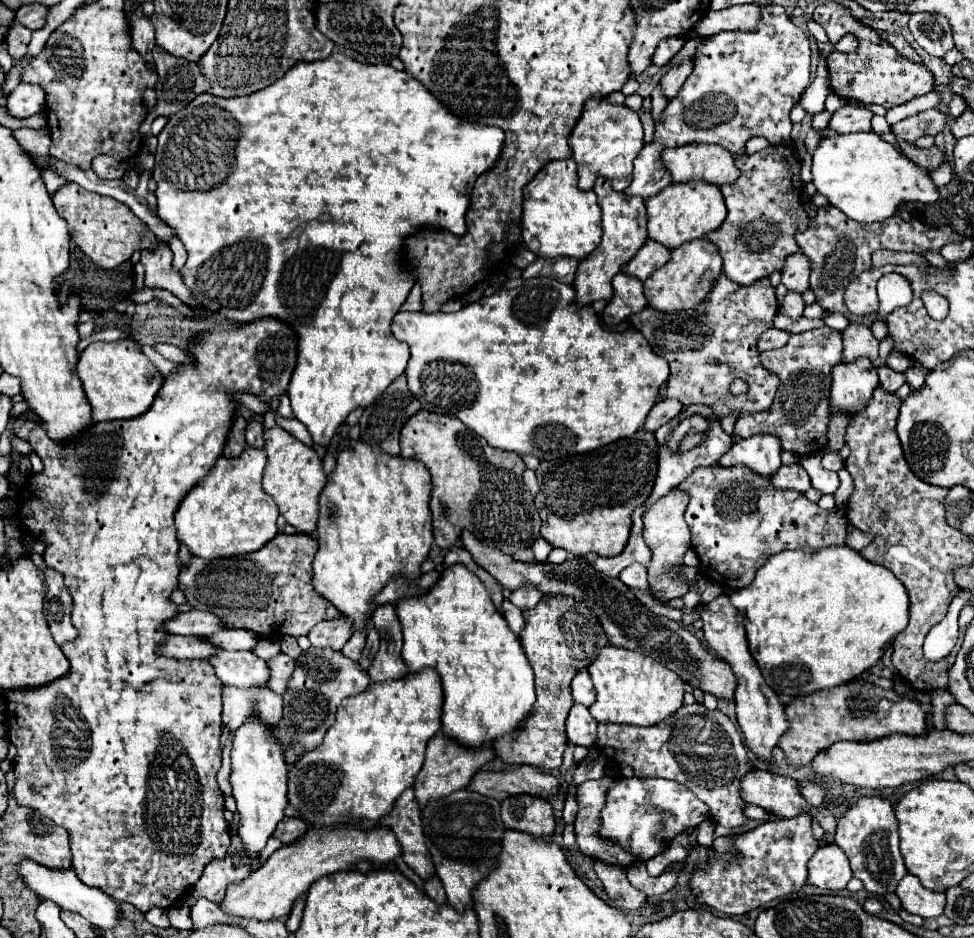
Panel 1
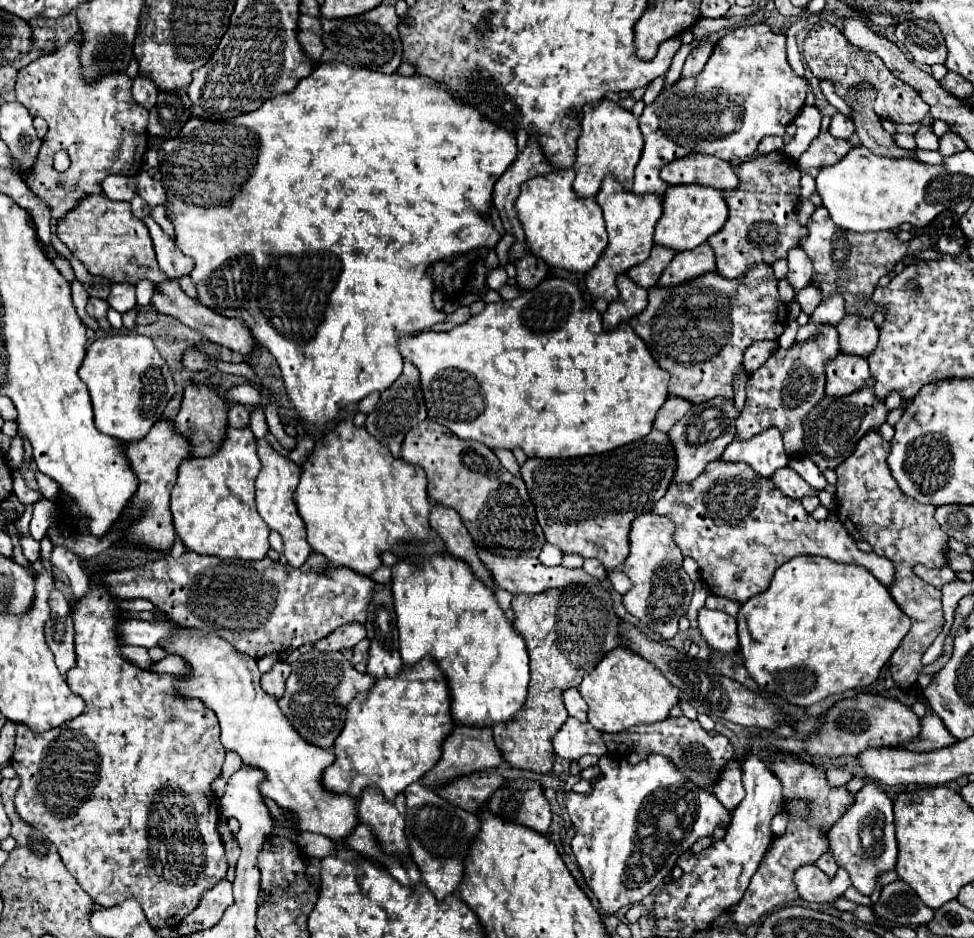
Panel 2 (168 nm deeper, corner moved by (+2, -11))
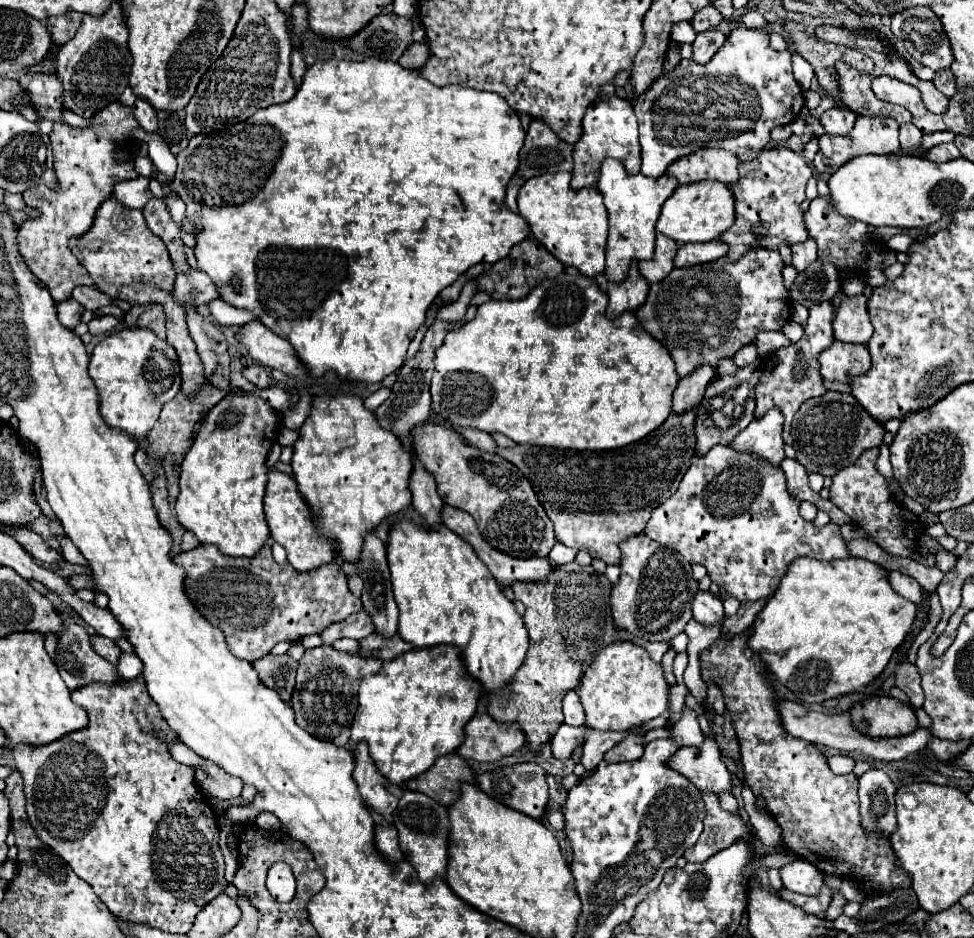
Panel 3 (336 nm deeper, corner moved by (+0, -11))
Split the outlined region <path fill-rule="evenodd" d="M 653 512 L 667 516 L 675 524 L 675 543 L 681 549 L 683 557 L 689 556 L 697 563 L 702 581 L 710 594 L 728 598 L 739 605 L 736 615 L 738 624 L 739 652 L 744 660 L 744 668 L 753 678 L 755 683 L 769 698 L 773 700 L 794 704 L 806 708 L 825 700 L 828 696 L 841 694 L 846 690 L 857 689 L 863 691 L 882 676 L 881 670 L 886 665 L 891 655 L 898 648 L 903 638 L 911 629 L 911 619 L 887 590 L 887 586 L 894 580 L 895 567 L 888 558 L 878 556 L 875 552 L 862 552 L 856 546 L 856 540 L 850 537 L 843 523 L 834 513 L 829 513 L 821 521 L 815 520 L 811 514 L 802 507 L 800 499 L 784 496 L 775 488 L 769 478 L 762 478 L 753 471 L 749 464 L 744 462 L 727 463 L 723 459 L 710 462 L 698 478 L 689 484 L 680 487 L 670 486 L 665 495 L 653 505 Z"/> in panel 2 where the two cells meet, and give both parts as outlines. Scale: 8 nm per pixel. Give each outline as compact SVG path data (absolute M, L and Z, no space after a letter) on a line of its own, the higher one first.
M723 459L710 462L700 476L689 484L670 486L665 495L653 505L653 512L667 516L675 524L675 543L683 557L689 556L697 563L700 581L709 588L710 594L728 598L738 604L744 604L766 590L772 584L772 576L779 566L801 556L817 556L842 564L857 564L871 572L885 587L894 580L895 567L891 561L873 551L865 553L857 548L856 540L850 537L838 516L829 513L827 518L815 520L802 507L800 499L784 496L775 488L771 479L762 478L744 462L727 463Z
M817 556L795 557L779 566L766 590L739 605L736 619L743 666L759 689L773 700L803 708L846 690L863 691L874 683L912 624L871 572Z

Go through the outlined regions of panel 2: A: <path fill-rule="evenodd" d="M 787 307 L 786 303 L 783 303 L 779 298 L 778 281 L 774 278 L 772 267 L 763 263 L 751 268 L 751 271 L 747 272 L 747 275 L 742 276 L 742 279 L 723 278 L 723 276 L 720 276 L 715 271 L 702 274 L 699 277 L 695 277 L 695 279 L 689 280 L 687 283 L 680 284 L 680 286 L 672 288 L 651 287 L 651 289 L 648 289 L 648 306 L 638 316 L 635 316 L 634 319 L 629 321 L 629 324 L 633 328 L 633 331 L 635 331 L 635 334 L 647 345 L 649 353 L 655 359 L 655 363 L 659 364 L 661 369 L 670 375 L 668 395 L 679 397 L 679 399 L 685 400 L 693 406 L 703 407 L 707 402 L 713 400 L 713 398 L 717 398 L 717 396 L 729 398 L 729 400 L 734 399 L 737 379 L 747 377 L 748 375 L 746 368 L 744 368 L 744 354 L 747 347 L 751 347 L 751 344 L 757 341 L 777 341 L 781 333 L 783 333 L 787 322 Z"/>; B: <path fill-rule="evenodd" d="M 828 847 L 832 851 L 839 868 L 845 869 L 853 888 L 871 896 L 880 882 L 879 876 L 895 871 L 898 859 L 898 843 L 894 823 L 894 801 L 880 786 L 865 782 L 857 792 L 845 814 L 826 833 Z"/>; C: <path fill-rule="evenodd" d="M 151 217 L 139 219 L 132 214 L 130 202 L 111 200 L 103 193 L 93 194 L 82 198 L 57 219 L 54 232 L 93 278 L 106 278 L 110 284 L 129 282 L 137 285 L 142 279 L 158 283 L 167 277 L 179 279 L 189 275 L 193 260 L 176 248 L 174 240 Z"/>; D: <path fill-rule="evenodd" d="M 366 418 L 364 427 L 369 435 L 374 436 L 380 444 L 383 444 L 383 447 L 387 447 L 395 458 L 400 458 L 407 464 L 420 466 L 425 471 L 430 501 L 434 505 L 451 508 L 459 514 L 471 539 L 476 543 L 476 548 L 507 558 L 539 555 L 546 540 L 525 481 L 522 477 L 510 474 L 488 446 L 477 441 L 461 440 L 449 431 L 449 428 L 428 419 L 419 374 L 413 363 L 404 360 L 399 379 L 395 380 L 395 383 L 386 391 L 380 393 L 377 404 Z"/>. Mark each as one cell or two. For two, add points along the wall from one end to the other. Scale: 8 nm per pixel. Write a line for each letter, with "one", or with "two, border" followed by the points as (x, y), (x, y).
A: one
B: one
C: two, border (142, 219), (141, 221), (148, 231), (151, 246), (155, 253), (155, 262), (168, 276)
D: two, border (427, 419), (419, 421), (404, 436), (399, 450), (400, 457)

